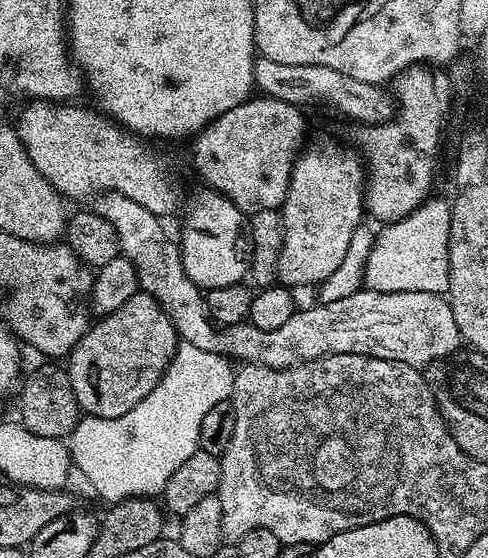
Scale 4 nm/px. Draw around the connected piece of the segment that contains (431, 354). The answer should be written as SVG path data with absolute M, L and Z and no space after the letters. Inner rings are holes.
M102 194L95 199L94 212L112 224L120 254L130 260L143 293L154 296L170 316L180 342L189 342L204 352L224 355L249 366L290 368L331 354L361 354L378 360L401 362L425 368L439 358L448 358L461 349L460 329L447 297L434 292L398 291L381 294L361 288L342 300L320 302L309 310L297 309L286 324L274 332L262 332L251 324L217 326L208 316L204 294L186 276L179 245L164 231L165 223L150 208L134 204L130 196Z

